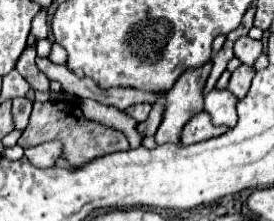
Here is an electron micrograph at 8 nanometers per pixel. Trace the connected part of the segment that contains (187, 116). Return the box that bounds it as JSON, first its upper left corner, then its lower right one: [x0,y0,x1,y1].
[156,64,210,144]

